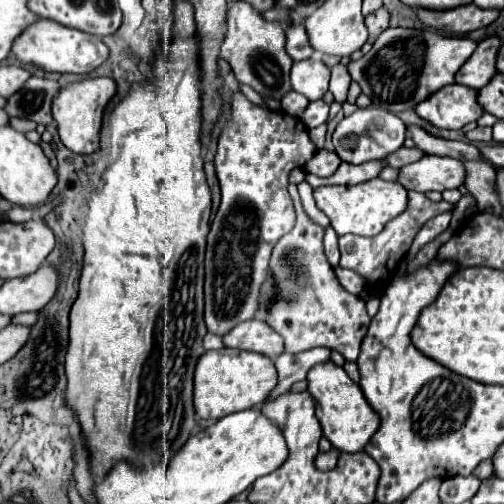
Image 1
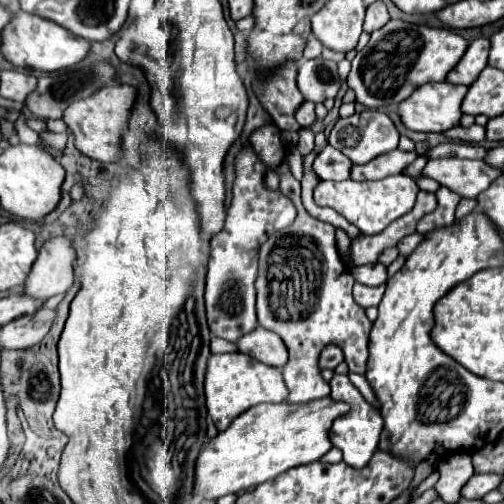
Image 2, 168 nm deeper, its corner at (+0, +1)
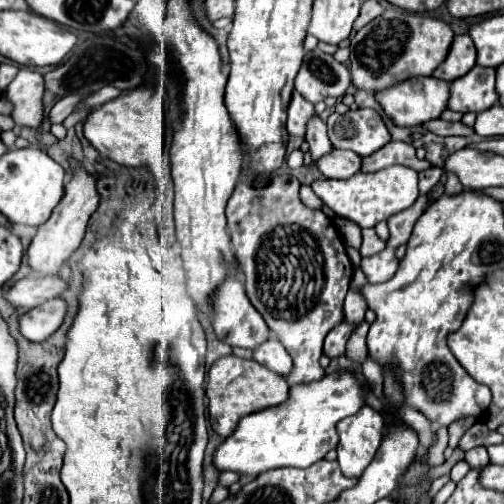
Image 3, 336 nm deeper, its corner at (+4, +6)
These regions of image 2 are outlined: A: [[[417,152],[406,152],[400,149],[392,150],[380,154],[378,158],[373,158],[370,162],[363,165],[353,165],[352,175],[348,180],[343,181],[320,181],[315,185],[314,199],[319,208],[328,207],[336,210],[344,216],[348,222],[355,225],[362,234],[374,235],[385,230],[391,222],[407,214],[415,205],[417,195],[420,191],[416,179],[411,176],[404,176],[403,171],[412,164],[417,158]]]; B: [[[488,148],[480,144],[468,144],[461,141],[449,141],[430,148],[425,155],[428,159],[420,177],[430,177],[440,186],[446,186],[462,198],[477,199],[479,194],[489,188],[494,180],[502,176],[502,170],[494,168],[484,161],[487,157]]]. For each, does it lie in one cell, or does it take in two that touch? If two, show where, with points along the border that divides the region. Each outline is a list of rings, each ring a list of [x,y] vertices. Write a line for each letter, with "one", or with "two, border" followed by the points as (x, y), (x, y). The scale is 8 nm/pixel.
A: two, border (401, 173), (390, 174), (373, 180), (351, 179)
B: two, border (428, 159), (456, 156), (483, 160)

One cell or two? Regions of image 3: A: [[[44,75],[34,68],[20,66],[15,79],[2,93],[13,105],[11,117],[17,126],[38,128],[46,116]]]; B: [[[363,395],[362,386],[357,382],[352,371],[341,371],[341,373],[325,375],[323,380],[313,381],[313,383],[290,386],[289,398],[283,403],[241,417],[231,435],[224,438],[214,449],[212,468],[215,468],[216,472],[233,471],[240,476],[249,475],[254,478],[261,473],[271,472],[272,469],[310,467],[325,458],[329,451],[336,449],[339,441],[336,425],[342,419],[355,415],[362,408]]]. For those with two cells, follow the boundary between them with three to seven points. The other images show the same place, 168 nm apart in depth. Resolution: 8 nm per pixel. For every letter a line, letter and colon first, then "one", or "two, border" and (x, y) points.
A: one
B: one

